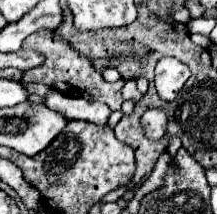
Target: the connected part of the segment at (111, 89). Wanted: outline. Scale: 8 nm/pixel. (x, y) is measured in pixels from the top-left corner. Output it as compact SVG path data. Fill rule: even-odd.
M50 30L36 32L24 40L22 48L32 48L32 50L38 50L40 54L46 56L46 66L40 66L38 70L24 72L24 78L22 78L24 82L42 82L62 94L68 94L68 96L80 96L86 100L100 100L100 102L108 104L112 110L118 110L122 106L124 100L122 100L120 90L128 80L122 78L118 82L106 82L102 78L102 74L92 66L90 58L80 56L78 50L74 50L64 38L58 38L54 32L50 32ZM66 74L68 74L68 78L66 78Z

